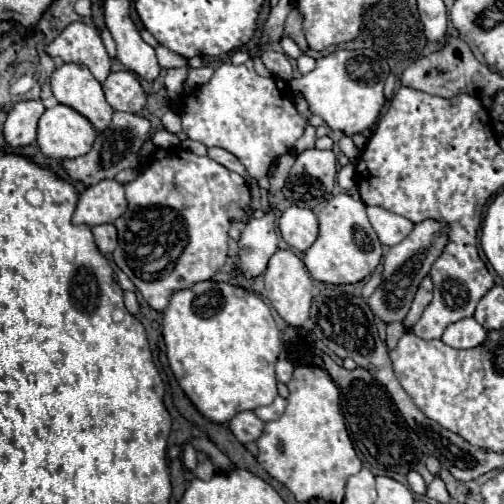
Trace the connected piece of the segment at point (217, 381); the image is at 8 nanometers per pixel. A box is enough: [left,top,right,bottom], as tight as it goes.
[162,282,280,424]

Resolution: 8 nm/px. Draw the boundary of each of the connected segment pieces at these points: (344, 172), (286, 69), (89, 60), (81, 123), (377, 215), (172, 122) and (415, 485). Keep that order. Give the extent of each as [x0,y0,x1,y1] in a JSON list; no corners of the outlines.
[[338,164,354,190],[260,50,292,80],[44,22,110,82],[36,104,96,160],[366,206,414,246],[162,110,180,134],[408,470,426,494]]

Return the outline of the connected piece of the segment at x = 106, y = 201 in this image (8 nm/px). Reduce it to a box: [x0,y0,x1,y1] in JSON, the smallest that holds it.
[72,180,126,226]

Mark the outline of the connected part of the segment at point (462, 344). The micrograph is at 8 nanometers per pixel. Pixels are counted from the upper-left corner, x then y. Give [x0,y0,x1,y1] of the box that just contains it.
[442,318,486,348]

